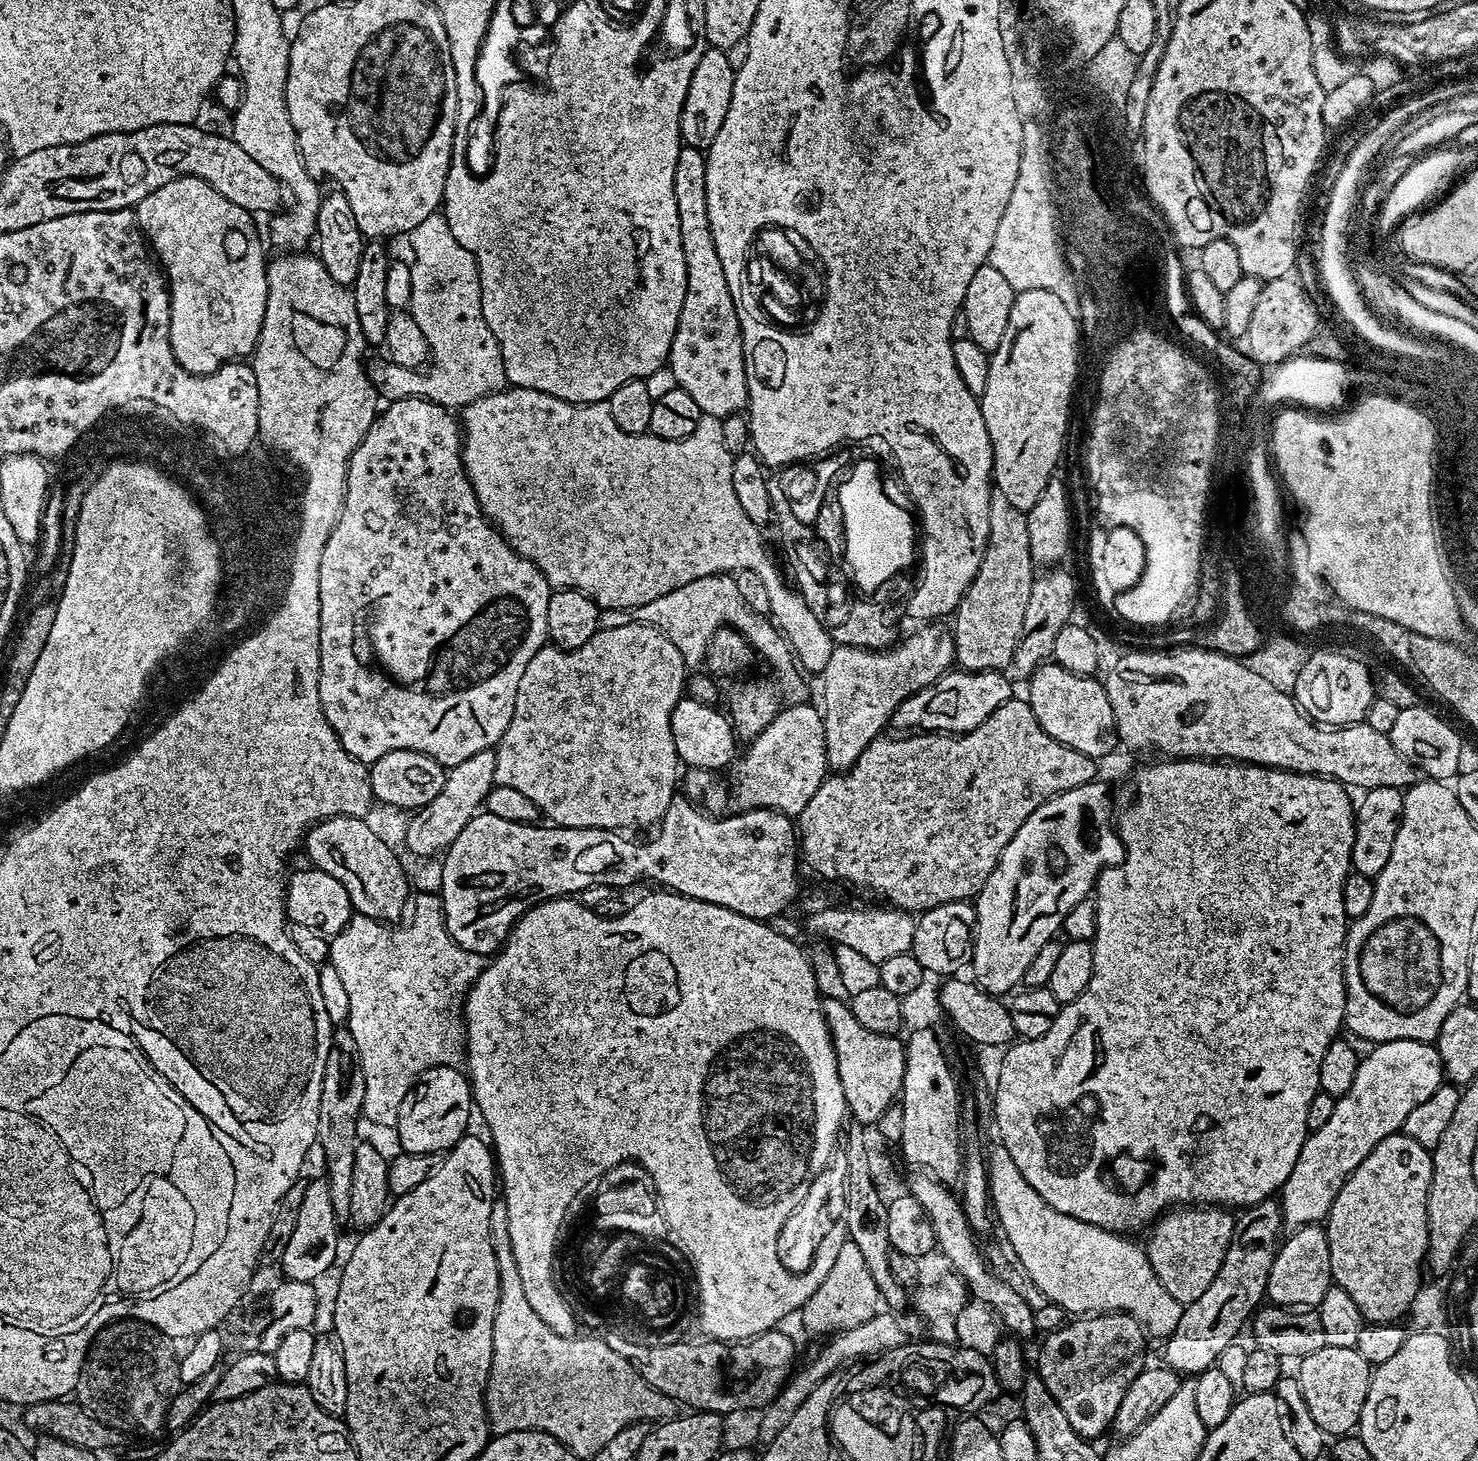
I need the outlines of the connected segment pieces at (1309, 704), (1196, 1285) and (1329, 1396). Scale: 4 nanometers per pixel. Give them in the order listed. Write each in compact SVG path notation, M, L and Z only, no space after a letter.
M1318 650L1311 653L1309 661L1298 676L1297 685L1290 692L1311 720L1329 726L1361 723L1378 696L1374 676L1368 673L1367 666L1358 657L1347 656L1344 652Z
M1192 1206L1165 1215L1159 1224L1156 1237L1146 1244L1148 1260L1162 1286L1166 1286L1170 1298L1179 1304L1190 1305L1202 1298L1202 1294L1206 1294L1206 1286L1214 1282L1228 1253L1236 1220L1231 1211L1220 1206Z
M1324 1347L1315 1350L1309 1356L1305 1356L1299 1361L1300 1366L1300 1385L1298 1391L1300 1397L1306 1402L1310 1410L1310 1418L1314 1418L1316 1425L1323 1430L1329 1437L1344 1438L1349 1435L1348 1432L1357 1427L1360 1423L1360 1411L1366 1402L1368 1393L1368 1382L1370 1379L1370 1365L1362 1354L1358 1354L1355 1348L1330 1348Z

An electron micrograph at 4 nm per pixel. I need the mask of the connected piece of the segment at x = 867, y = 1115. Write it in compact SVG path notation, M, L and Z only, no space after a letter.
M825 999L822 1004L824 1022L832 1035L836 1051L838 1078L842 1082L844 1104L860 1124L875 1125L891 1104L897 1103L904 1086L904 1045L899 1035L883 1036L866 1030L844 1000Z

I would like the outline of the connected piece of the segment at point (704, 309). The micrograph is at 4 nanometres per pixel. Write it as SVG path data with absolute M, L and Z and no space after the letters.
M681 147L678 166L674 170L674 194L682 252L686 259L687 290L667 367L674 374L676 386L686 390L686 394L698 402L701 414L723 418L747 409L748 391L744 381L744 339L725 271L710 234L709 215L706 214L705 159L701 149Z

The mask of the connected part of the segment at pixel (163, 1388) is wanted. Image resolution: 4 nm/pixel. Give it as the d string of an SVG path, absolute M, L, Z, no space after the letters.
M136 1318L136 1320L116 1320L113 1324L108 1324L100 1333L91 1337L88 1352L84 1355L84 1365L80 1368L80 1377L76 1383L76 1391L74 1393L75 1399L85 1408L98 1422L104 1423L110 1428L114 1428L120 1433L130 1434L130 1432L156 1432L165 1423L168 1415L168 1407L172 1404L172 1400L176 1397L176 1393L180 1391L182 1385L180 1382L180 1362L178 1359L178 1352L172 1349L173 1341L169 1339L165 1333L161 1332L159 1328L155 1328L153 1324L146 1323L143 1318Z

